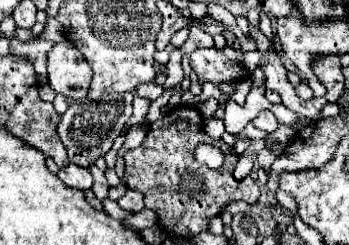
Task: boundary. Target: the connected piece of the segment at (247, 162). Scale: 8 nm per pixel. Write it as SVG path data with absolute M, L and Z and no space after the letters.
M241 156L239 162L237 162L237 168L235 168L235 178L241 180L245 176L249 176L253 170L253 158L251 156Z

